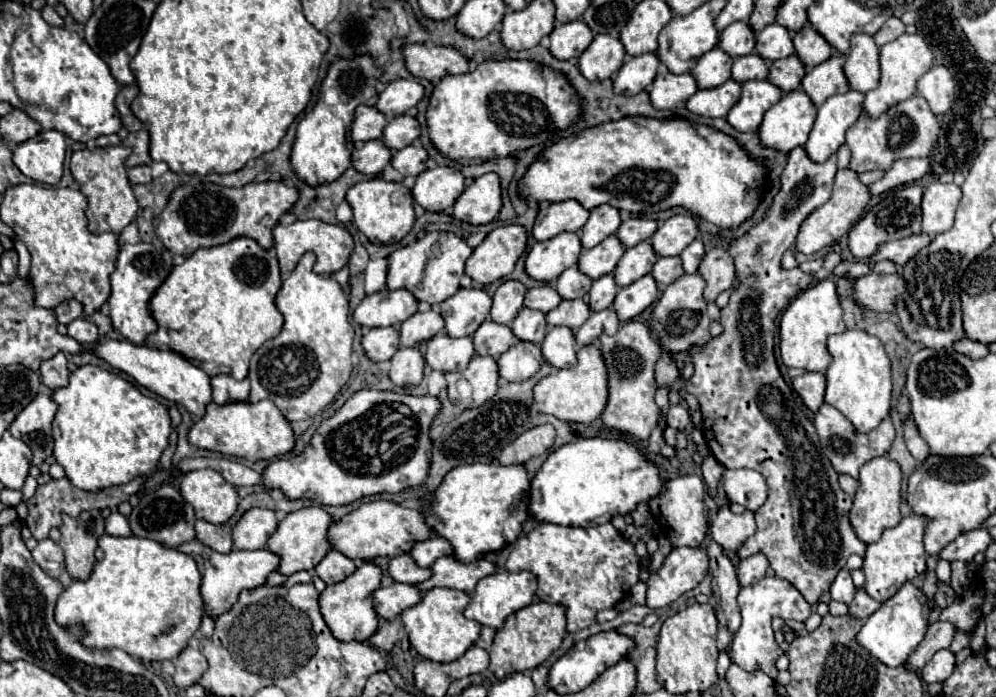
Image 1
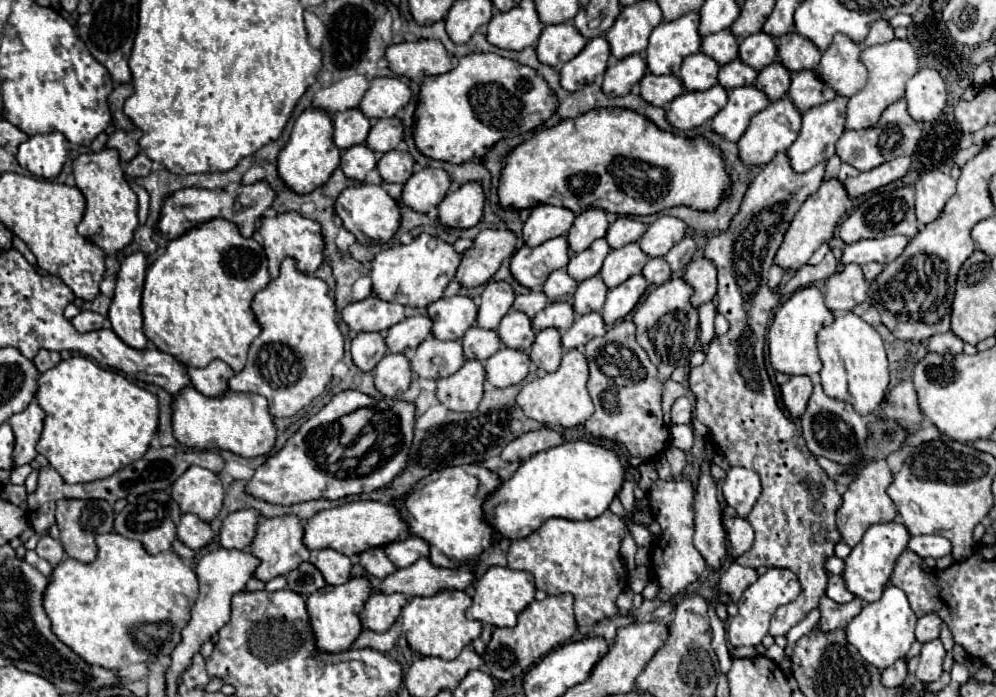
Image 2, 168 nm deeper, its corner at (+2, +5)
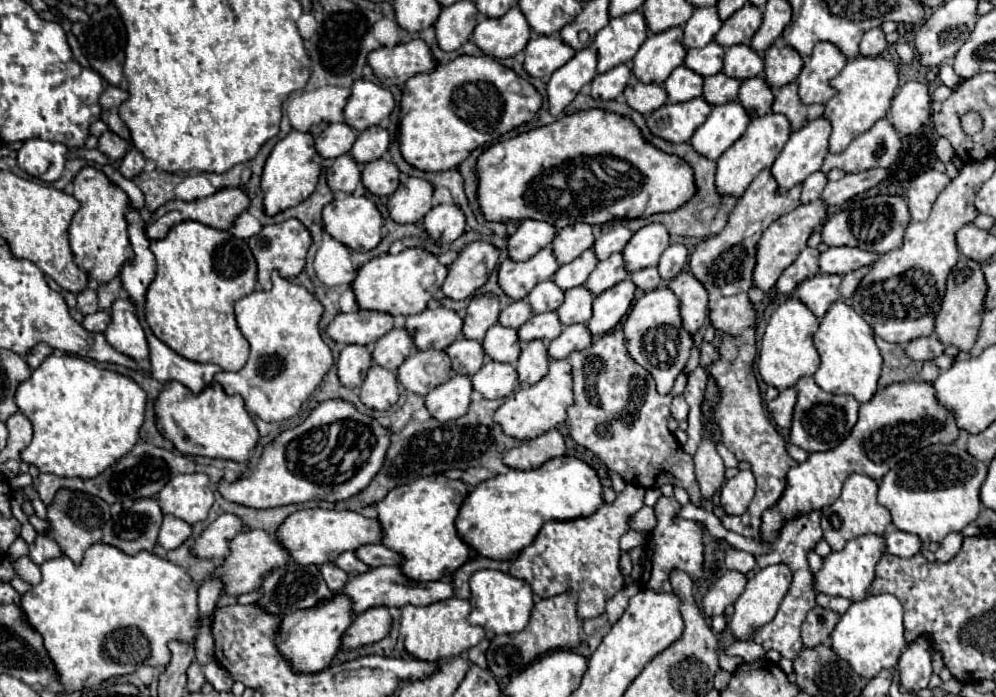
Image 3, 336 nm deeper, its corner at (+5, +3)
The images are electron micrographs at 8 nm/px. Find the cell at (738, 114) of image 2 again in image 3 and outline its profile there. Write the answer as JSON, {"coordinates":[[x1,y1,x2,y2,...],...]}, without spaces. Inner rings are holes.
{"coordinates":[[740,102,714,106,710,118,694,132,690,142,694,150,716,160,746,132,750,120,748,110]]}

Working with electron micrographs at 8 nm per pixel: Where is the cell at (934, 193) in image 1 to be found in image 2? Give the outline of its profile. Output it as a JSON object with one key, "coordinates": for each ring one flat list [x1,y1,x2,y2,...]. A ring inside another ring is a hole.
{"coordinates":[[939,170,923,174,915,184,915,210,919,224,933,222,955,192,955,180]]}

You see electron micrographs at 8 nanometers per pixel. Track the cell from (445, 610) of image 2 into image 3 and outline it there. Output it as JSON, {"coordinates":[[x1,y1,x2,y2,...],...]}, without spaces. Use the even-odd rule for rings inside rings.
{"coordinates":[[448,598,434,602,430,606,404,606,400,618,400,636,404,638,404,648,418,660,436,662,436,660,450,660,466,652,468,648,476,646,484,638,482,626,470,626,468,614,472,610,470,600,462,598]]}

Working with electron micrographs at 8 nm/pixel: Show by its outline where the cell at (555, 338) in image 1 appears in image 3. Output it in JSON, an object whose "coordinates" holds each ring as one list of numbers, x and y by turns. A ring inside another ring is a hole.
{"coordinates":[[532,340,524,346,520,360,516,364,520,382,524,384,536,384,538,380,542,380,548,374,548,346,544,344,544,340]]}

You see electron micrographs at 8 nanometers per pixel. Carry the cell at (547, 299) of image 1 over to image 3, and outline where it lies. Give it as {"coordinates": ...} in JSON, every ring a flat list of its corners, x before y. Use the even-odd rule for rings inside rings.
{"coordinates":[[516,300,516,302,508,304,508,306,502,310,498,322,500,322,502,326,520,328,532,314,534,314,534,312,532,312,532,306,530,306,526,300]]}

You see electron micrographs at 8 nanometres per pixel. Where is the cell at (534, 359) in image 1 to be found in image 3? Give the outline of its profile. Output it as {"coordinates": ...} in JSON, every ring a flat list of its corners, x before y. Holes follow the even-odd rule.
{"coordinates":[[488,360,474,376,472,376,472,386,478,390,484,398,504,398,508,396,518,382,518,372,516,366]]}

